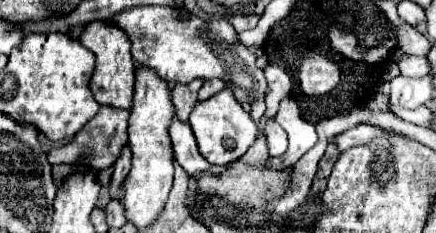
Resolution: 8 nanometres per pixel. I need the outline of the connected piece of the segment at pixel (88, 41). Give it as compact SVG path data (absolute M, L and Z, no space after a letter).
M104 19L92 21L80 33L80 43L96 55L96 69L94 69L92 79L90 79L90 89L94 93L94 99L100 105L130 109L132 107L132 93L134 93L136 63L134 63L132 53L130 53L130 39L128 39L126 31L122 31L112 21L104 21Z

